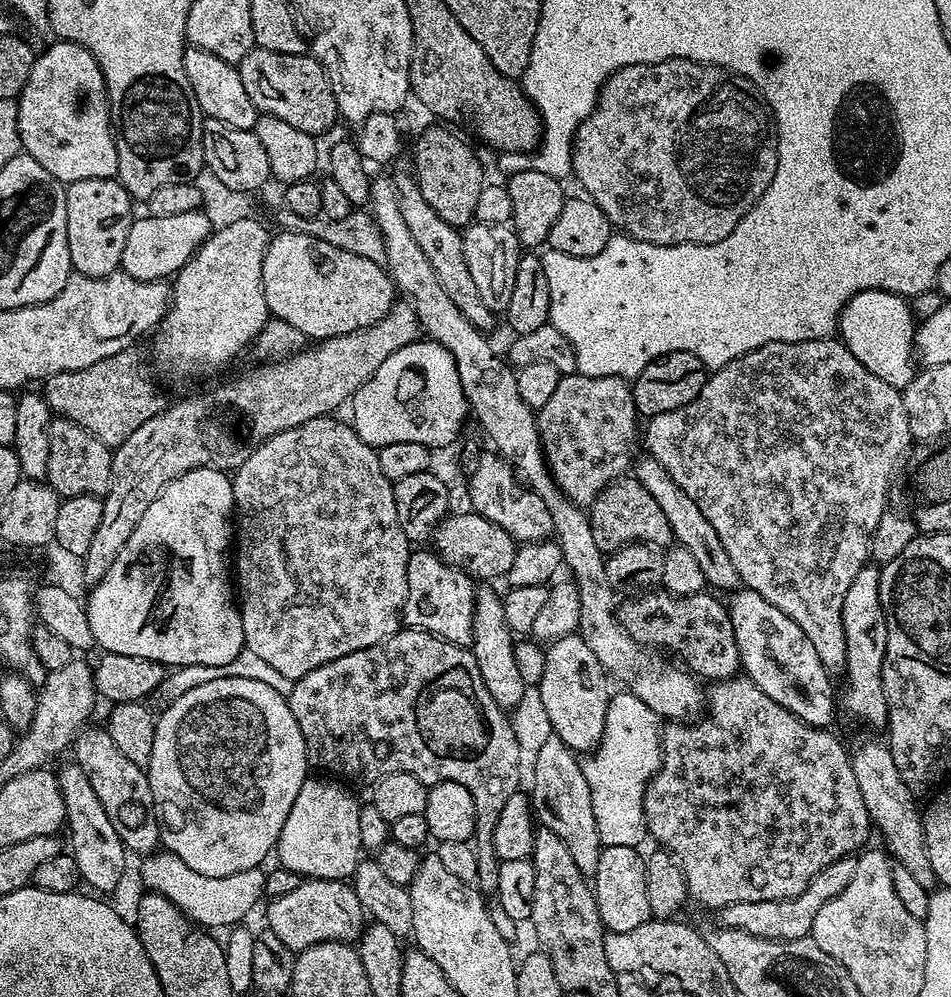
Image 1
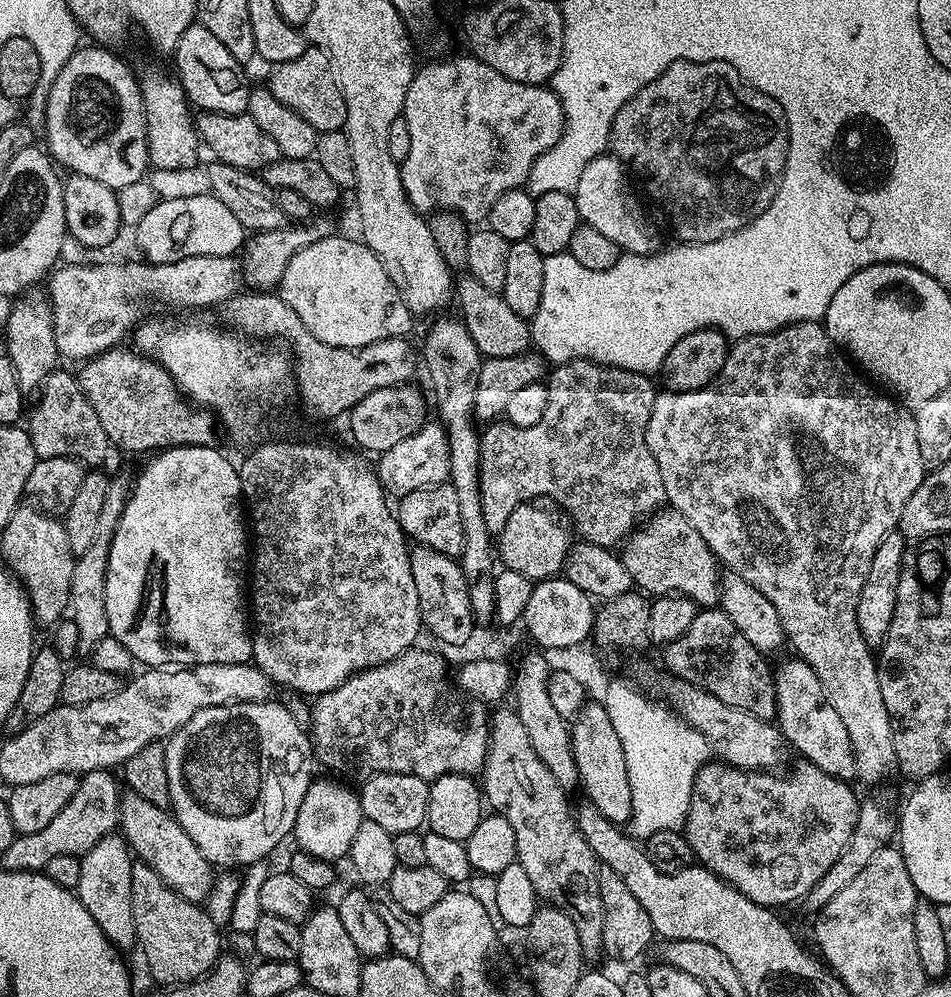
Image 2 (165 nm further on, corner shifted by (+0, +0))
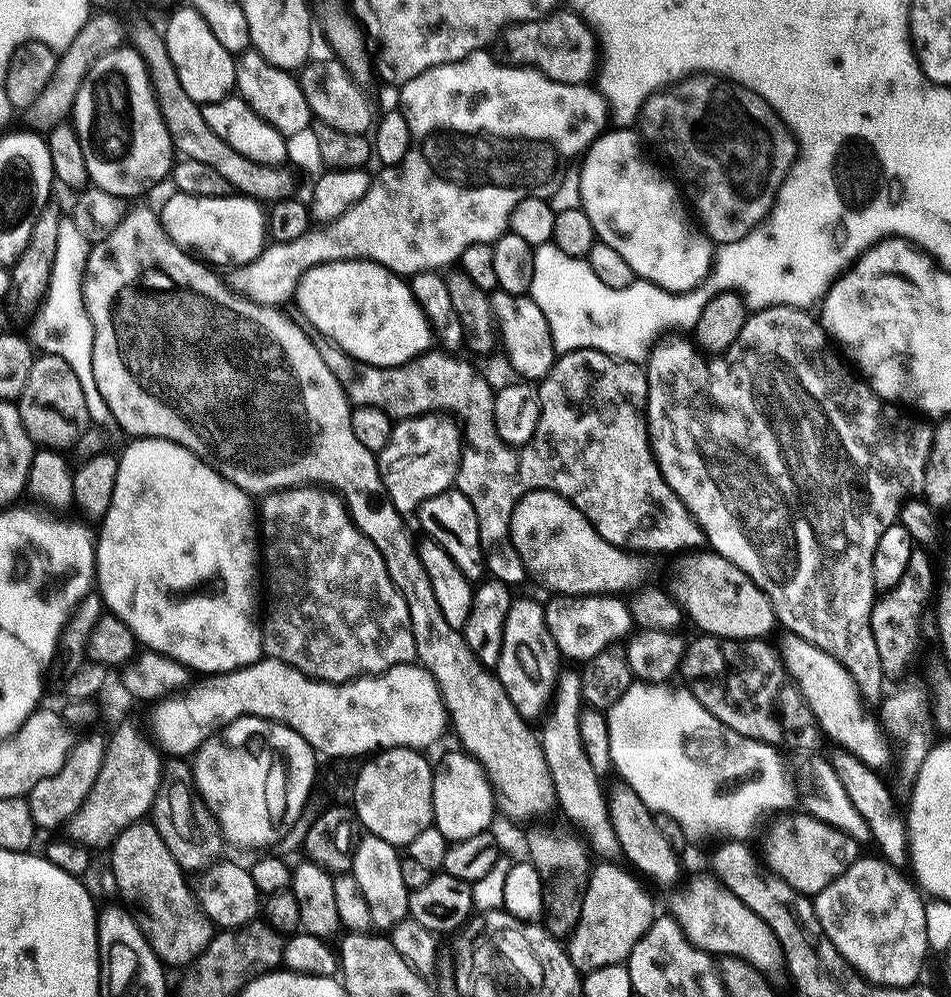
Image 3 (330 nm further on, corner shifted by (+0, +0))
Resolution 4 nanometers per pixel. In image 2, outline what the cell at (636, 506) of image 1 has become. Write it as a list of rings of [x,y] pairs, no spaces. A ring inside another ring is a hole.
[[[668,506],[649,515],[624,541],[622,559],[626,570],[630,570],[633,585],[649,597],[675,593],[689,596],[697,606],[719,605],[721,565],[710,546],[706,546],[702,534],[690,526],[677,508]]]

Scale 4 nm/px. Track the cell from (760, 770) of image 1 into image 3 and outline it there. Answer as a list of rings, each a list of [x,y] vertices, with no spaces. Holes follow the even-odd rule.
[[[792,814],[777,815],[780,817],[769,826],[768,833],[764,836],[762,859],[769,870],[782,878],[782,882],[803,896],[815,898],[855,862],[858,858],[858,845],[854,837],[832,824],[807,814],[788,815]]]

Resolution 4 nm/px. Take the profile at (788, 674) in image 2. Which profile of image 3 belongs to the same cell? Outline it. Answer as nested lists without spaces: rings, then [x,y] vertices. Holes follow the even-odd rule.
[[[836,750],[836,753],[830,756],[830,763],[834,774],[838,774],[838,782],[842,782],[842,790],[846,790],[854,810],[858,810],[862,818],[866,818],[866,826],[870,826],[872,831],[872,840],[880,847],[879,855],[895,868],[903,869],[910,860],[908,829],[905,817],[896,813],[897,801],[886,780],[880,777],[881,773],[877,769],[866,766],[857,756],[843,750]]]

